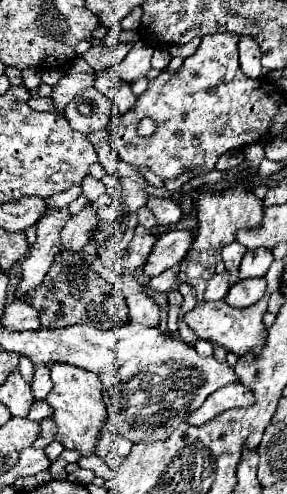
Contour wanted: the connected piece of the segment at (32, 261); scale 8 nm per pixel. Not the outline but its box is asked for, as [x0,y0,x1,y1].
[18,208,68,294]

